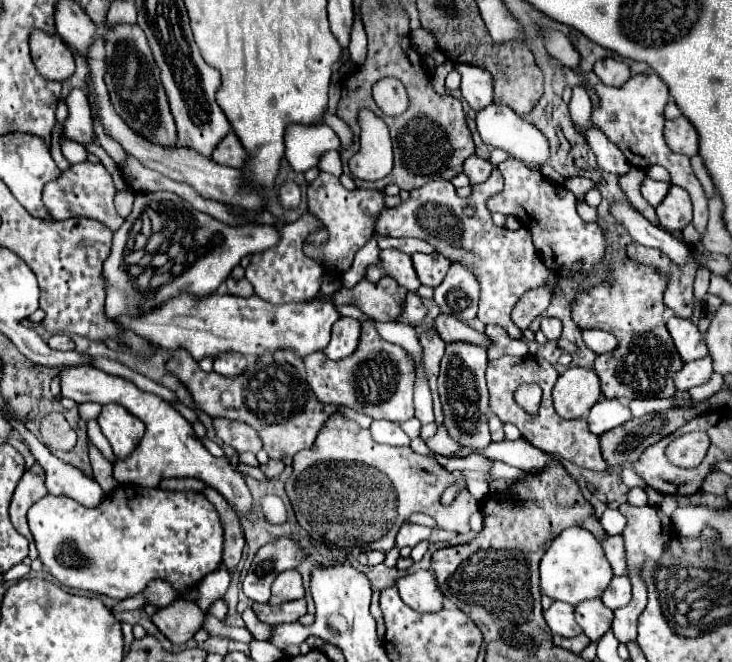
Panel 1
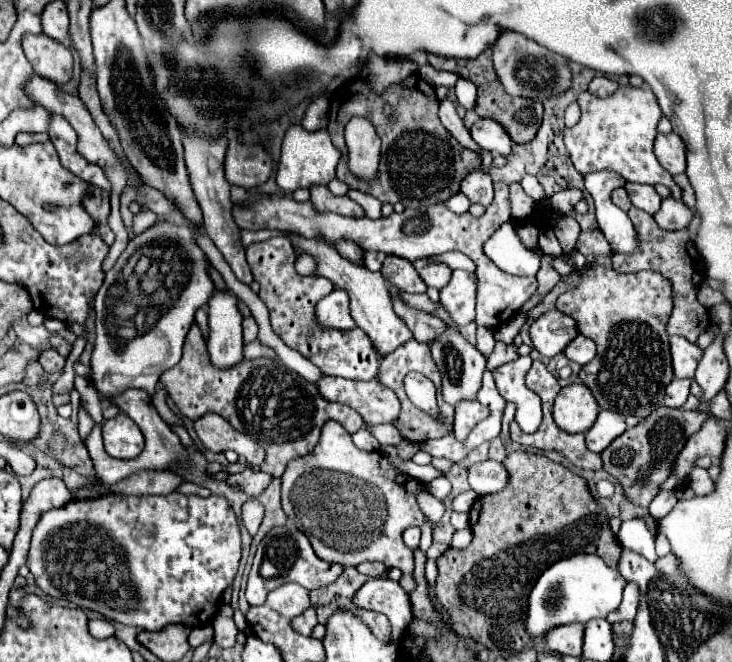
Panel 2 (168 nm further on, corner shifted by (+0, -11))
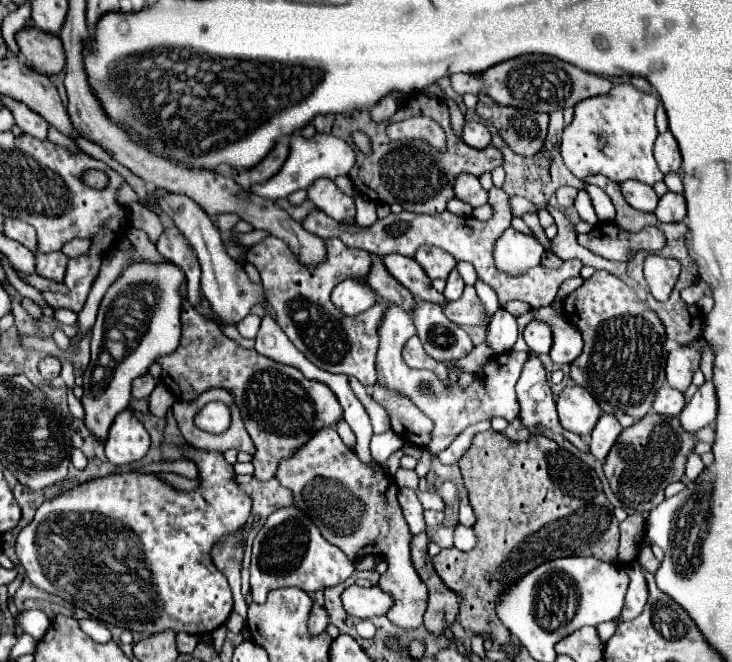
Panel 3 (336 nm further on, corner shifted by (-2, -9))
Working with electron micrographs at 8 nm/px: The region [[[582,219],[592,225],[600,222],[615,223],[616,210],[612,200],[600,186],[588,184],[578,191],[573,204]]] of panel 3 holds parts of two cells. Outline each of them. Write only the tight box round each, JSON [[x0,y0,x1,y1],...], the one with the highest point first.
[[585,184,616,223],[573,189,599,225]]

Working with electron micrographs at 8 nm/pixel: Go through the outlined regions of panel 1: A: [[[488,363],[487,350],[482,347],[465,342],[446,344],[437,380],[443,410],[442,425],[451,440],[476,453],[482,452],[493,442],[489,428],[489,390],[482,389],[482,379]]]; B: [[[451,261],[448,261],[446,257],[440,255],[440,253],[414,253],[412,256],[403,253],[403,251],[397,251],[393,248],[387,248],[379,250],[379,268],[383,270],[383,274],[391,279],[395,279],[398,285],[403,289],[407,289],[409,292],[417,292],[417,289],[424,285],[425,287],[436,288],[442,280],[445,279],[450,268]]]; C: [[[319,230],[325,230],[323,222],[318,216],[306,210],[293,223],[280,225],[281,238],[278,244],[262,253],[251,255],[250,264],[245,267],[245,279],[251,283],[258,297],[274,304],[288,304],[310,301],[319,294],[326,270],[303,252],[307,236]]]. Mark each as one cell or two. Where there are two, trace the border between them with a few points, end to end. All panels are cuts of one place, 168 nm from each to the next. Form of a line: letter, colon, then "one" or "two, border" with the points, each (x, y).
A: one
B: two, border (411, 256), (412, 266), (421, 284)
C: one

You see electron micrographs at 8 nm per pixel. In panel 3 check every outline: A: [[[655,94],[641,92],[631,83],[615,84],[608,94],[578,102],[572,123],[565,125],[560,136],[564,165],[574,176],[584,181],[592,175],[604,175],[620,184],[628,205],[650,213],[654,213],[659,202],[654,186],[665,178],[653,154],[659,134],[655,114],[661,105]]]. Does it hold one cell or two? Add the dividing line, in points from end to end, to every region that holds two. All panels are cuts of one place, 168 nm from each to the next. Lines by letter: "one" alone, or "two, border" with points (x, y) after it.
A: two, border (619, 183), (628, 179), (636, 179), (653, 187)

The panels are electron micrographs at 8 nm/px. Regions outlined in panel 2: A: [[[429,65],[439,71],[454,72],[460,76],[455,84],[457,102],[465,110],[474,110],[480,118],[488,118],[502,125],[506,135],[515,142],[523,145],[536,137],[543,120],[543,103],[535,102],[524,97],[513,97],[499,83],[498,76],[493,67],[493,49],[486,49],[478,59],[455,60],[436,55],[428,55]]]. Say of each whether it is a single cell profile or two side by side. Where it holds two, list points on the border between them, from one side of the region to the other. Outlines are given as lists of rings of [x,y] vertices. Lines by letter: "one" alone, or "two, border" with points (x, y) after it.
A: two, border (460, 78), (468, 79), (474, 84), (476, 98), (473, 108)

